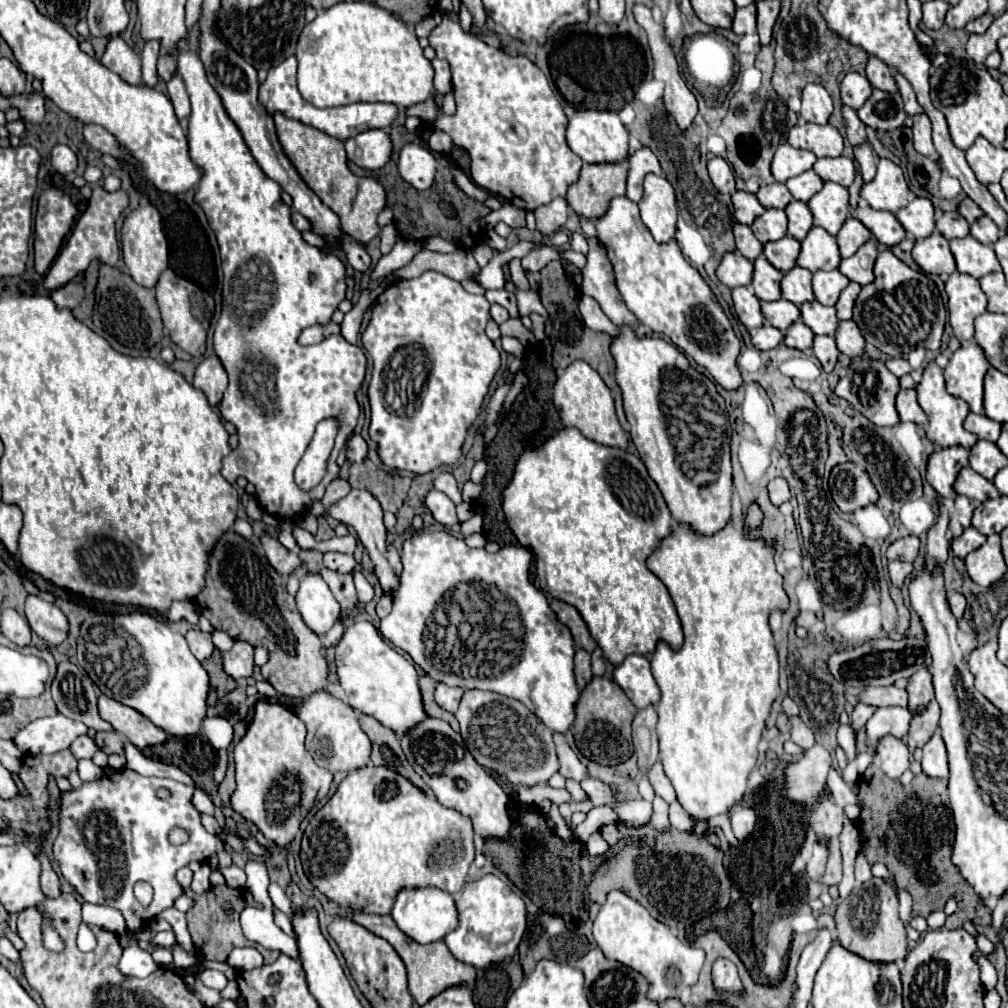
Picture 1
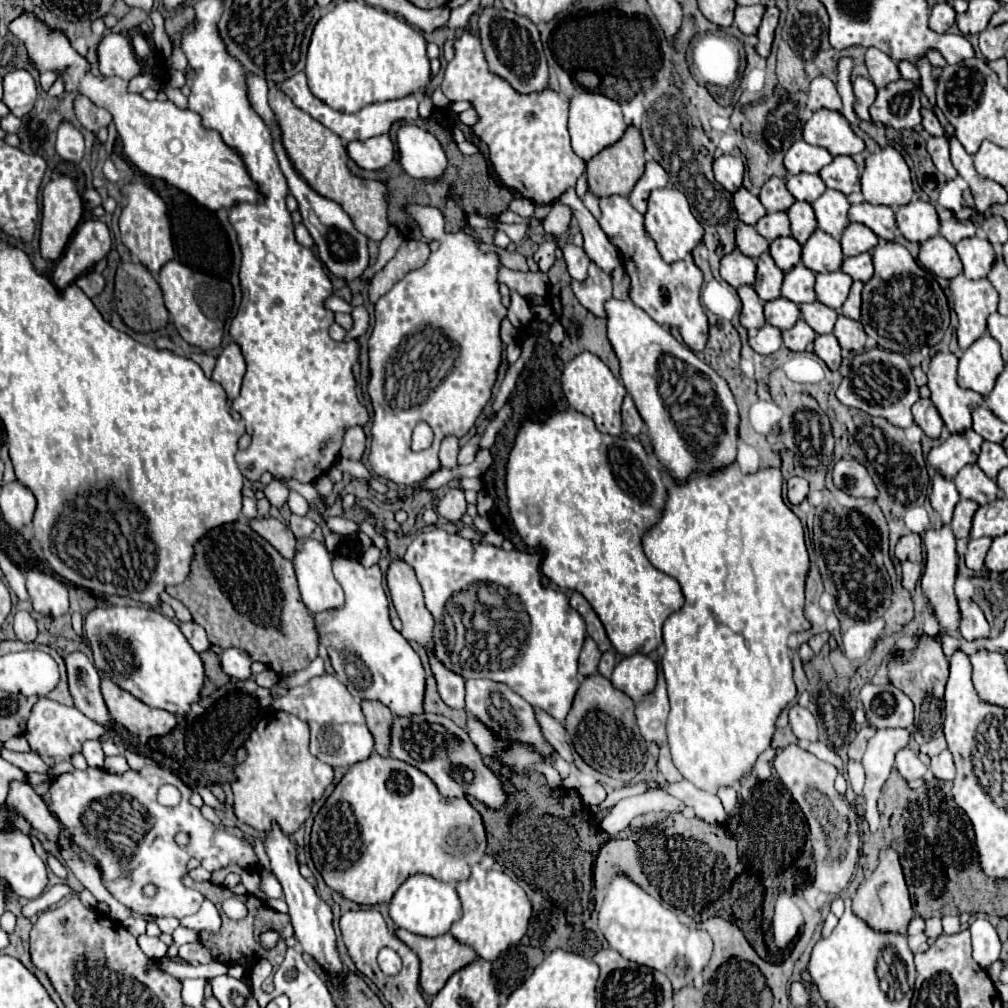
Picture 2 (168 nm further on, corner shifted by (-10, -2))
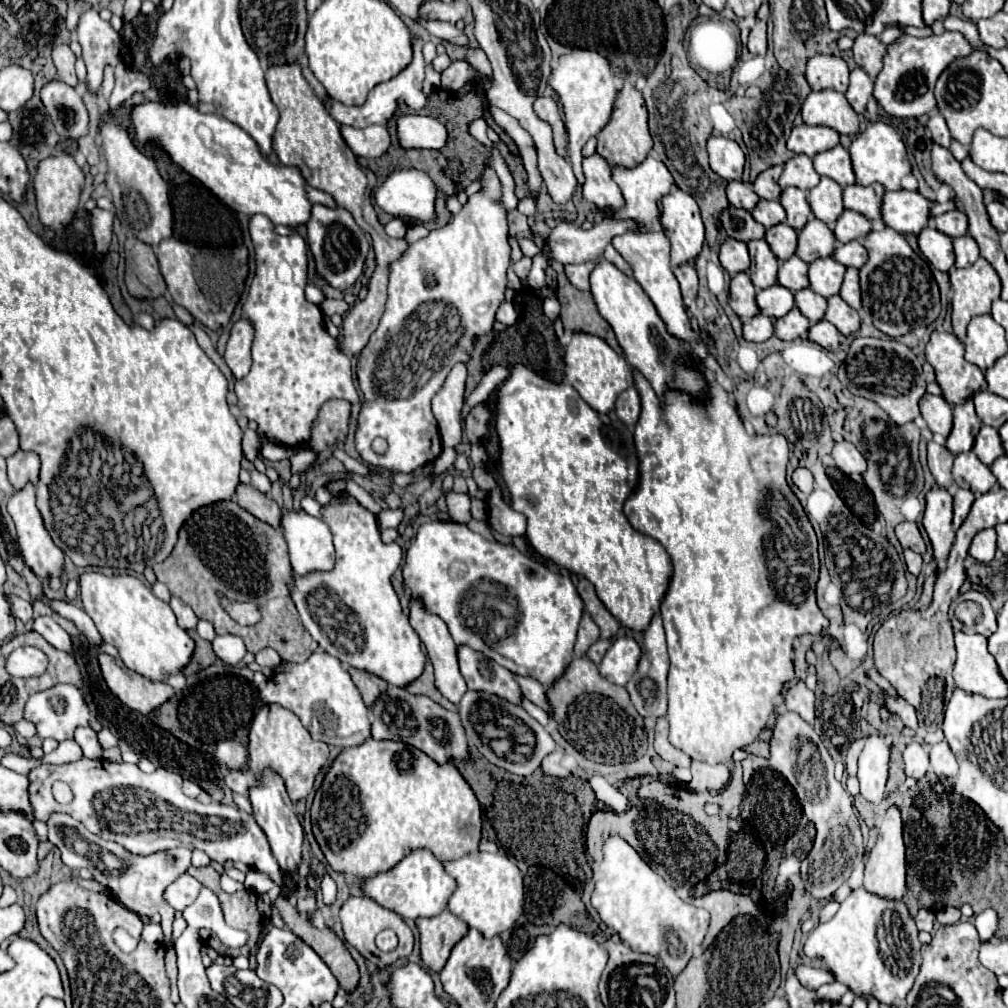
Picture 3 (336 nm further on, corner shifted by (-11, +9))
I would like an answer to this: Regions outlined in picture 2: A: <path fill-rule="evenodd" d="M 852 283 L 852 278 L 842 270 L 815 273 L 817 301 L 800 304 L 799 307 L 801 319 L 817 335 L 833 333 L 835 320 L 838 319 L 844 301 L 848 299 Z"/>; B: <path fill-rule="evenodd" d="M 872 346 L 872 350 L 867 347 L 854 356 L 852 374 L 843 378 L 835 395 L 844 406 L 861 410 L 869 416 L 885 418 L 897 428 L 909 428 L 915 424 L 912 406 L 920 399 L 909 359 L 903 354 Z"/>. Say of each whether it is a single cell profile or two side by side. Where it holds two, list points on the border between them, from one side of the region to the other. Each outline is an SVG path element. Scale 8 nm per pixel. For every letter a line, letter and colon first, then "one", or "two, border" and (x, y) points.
A: two, border (816, 301), (821, 301), (838, 312)
B: one

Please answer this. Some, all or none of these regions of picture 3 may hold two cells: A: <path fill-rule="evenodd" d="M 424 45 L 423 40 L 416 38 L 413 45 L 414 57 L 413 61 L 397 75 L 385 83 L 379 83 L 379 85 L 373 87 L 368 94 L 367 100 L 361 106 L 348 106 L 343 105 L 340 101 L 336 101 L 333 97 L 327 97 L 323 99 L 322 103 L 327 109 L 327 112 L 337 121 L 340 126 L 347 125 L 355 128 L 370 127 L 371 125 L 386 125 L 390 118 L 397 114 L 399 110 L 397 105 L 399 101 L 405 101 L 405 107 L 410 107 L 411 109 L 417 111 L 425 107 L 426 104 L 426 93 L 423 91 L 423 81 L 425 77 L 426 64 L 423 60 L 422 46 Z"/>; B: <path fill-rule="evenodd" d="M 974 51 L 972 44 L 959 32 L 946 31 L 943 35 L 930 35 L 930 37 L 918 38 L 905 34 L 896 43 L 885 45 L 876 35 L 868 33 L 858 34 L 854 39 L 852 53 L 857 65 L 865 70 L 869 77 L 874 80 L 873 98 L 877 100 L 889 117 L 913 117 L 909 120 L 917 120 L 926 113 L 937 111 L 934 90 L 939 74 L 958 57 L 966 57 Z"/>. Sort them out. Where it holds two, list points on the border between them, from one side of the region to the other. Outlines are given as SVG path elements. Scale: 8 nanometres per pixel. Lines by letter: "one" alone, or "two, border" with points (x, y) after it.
A: one
B: two, border (886, 46), (886, 52), (882, 59), (882, 68), (874, 80)

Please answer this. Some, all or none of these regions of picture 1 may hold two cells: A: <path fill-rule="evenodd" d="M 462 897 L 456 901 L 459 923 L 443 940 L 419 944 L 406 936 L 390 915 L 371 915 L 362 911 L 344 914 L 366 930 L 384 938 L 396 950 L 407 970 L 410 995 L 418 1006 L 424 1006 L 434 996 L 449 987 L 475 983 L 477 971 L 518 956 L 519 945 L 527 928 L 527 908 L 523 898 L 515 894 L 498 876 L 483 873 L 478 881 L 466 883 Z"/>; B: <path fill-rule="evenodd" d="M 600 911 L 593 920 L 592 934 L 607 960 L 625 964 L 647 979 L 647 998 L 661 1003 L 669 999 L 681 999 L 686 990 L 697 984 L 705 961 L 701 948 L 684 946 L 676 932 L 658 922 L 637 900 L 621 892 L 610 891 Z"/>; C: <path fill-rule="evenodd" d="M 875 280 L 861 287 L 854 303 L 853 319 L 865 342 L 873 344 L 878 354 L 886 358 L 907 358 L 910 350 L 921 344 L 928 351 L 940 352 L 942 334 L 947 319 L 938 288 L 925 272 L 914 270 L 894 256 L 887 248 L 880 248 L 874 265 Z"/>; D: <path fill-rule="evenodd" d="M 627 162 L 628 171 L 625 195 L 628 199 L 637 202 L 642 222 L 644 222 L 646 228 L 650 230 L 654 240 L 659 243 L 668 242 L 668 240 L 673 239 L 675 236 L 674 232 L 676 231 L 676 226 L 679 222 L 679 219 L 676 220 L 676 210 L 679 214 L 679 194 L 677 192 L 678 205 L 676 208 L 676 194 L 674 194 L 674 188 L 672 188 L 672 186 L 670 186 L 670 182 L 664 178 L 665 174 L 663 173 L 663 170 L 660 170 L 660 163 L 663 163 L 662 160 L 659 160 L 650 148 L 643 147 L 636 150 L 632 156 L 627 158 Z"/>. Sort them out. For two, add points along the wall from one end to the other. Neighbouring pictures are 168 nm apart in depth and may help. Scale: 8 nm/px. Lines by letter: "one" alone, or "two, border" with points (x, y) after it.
A: two, border (443, 940), (447, 949), (457, 959), (469, 963), (477, 970)
B: one
C: one
D: two, border (663, 173), (656, 174), (650, 172), (643, 179), (642, 195), (637, 203)

